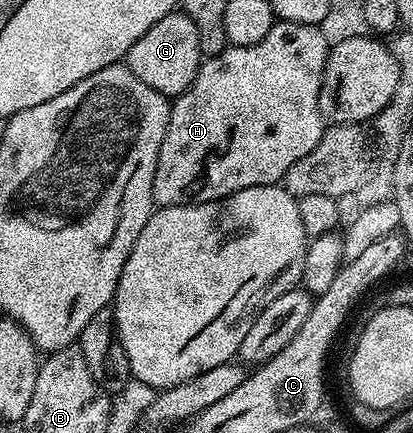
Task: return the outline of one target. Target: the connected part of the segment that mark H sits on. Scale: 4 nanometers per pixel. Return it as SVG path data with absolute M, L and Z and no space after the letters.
M277 20L274 21L271 32L267 32L267 36L263 36L263 40L259 40L259 44L229 46L223 52L219 52L219 56L205 58L202 61L195 80L171 102L167 132L163 136L163 144L159 148L155 180L153 181L153 200L158 207L194 206L200 202L219 202L223 198L230 198L232 194L243 188L276 186L284 179L287 168L291 168L291 164L295 164L295 160L307 156L307 152L311 152L311 148L315 148L315 144L319 144L323 132L327 129L326 120L319 112L319 88L331 45L330 39L325 39L323 31L321 26L291 24Z

